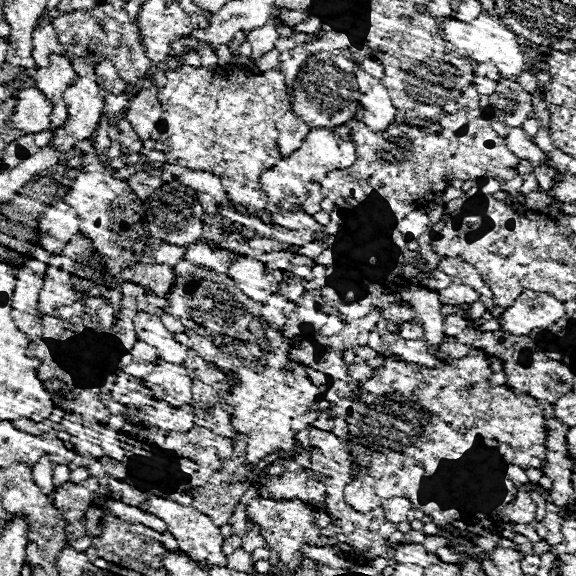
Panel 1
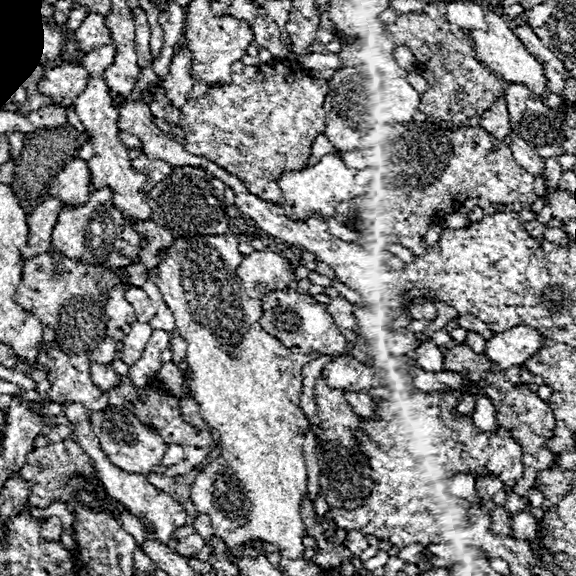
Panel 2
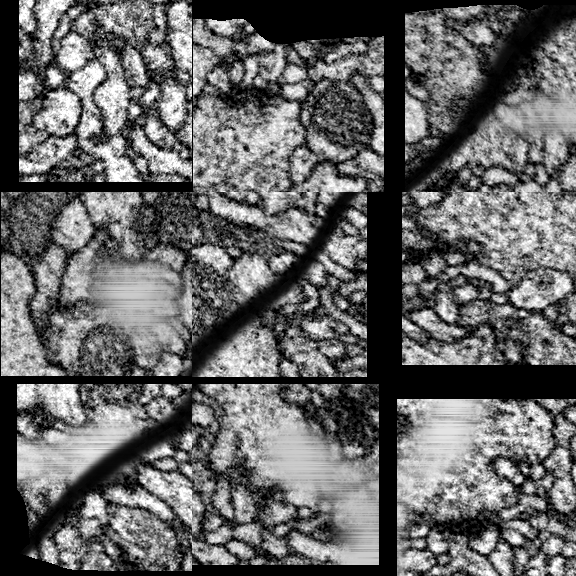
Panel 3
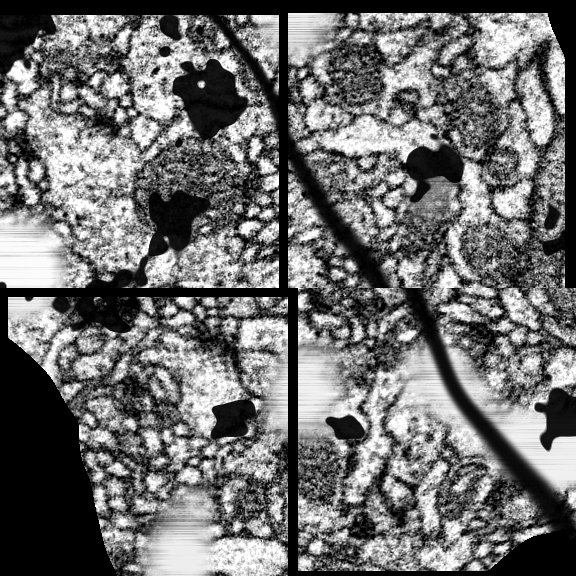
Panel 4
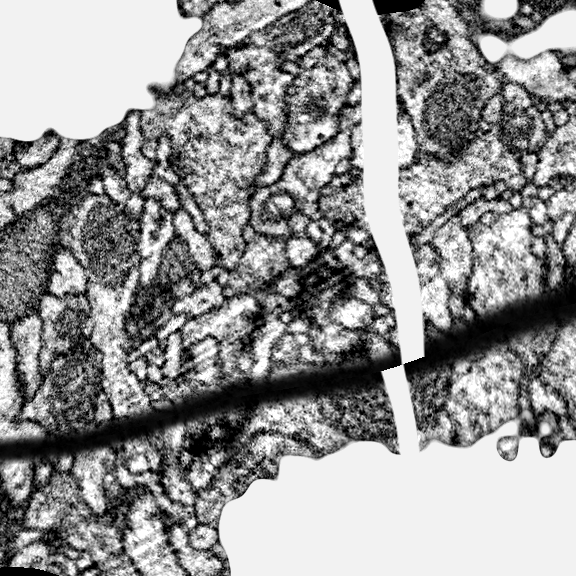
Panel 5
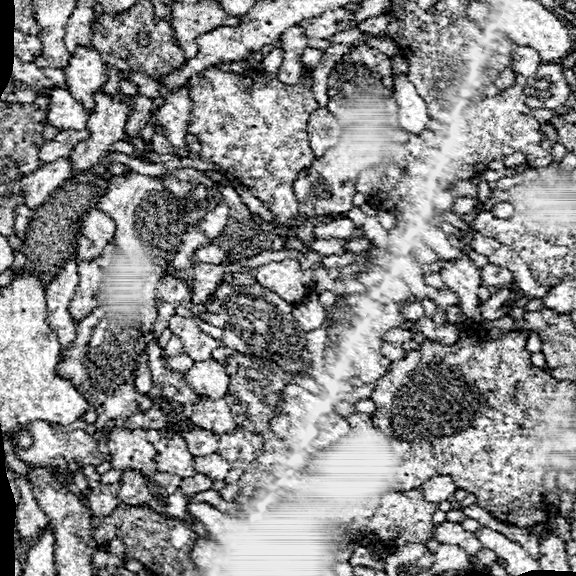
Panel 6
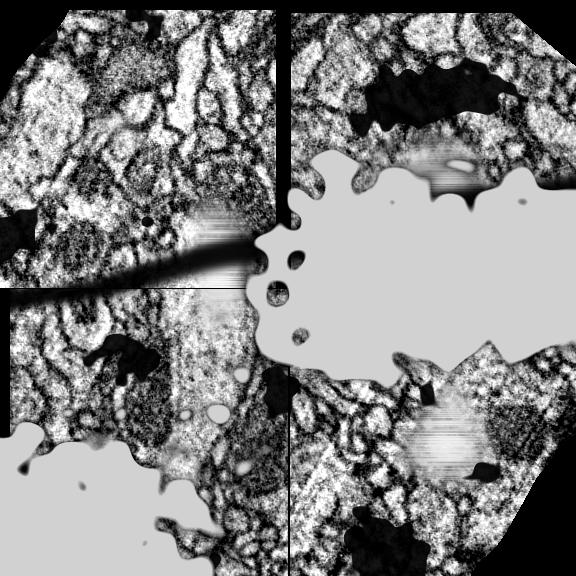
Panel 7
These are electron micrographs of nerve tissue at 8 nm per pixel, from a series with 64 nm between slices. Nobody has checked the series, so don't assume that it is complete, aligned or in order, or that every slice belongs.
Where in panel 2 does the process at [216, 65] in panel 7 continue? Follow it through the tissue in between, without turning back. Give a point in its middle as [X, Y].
[494, 271]

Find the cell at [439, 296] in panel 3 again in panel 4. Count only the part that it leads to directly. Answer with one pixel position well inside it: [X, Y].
[263, 333]

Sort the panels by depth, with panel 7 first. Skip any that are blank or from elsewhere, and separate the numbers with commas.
7, 2, 3, 1, 6, 5, 4

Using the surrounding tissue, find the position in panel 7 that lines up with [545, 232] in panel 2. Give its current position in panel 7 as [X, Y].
[538, 368]

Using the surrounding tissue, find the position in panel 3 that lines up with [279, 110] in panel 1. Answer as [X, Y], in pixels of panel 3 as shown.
[290, 139]

